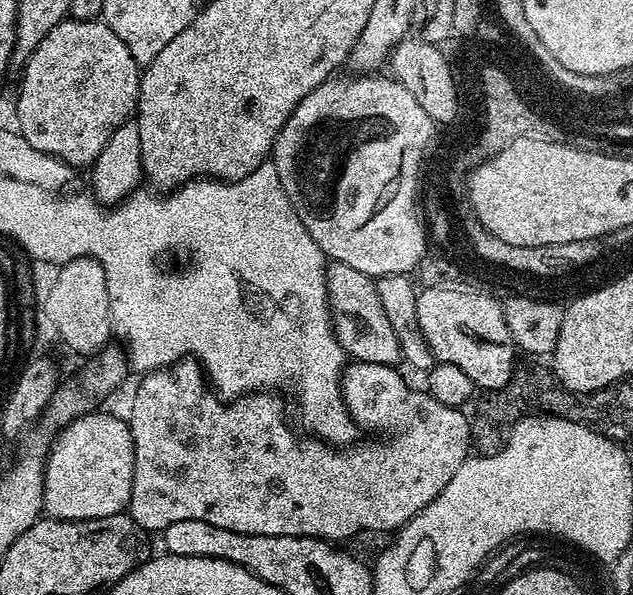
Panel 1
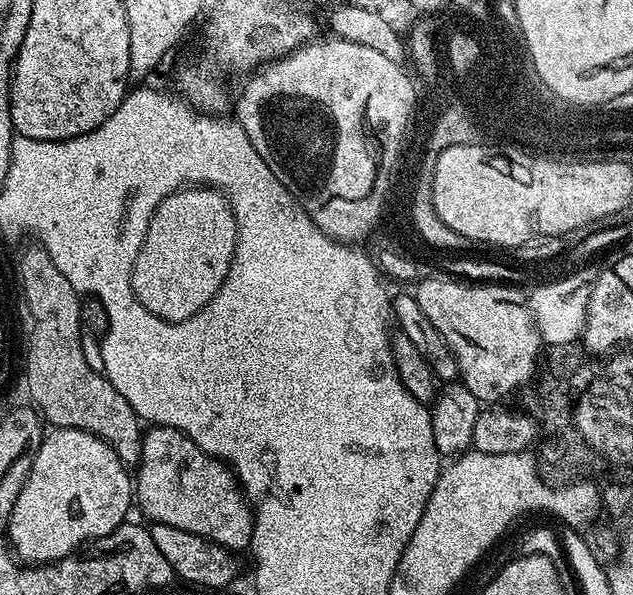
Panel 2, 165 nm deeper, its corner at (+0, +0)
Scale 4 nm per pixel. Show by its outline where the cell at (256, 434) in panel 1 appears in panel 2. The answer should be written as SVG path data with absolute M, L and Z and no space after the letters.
M152 426L143 433L141 456L134 472L134 500L152 524L178 526L190 534L213 540L224 548L247 549L252 543L252 506L244 496L236 473L214 456L207 456L193 440L173 428Z

